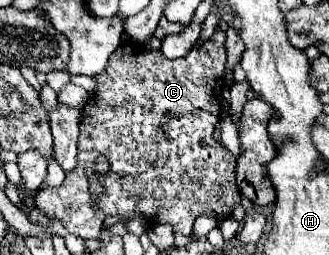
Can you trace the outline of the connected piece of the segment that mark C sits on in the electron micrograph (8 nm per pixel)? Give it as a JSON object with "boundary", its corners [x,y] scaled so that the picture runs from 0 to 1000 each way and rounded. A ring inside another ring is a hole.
{"boundary":[[[650,125],[632,165],[590,180],[541,235],[511,235],[486,196],[450,196],[432,173],[365,173],[334,220],[322,275],[292,298],[298,353],[267,384],[249,431],[237,651],[201,682],[188,729],[122,745],[103,800],[146,855],[188,871],[213,918],[243,933],[298,933],[322,847],[444,855],[450,878],[517,878],[529,910],[553,910],[559,925],[584,918],[584,878],[602,847],[638,847],[657,871],[705,847],[705,824],[736,800],[711,698],[717,612],[650,541],[650,502],[669,478],[675,431],[669,345],[681,329],[687,267],[681,157],[681,125]],[[304,612],[334,643],[322,682],[298,682],[292,667]],[[267,667],[280,667],[316,729],[316,753],[298,776],[274,761]]]}

